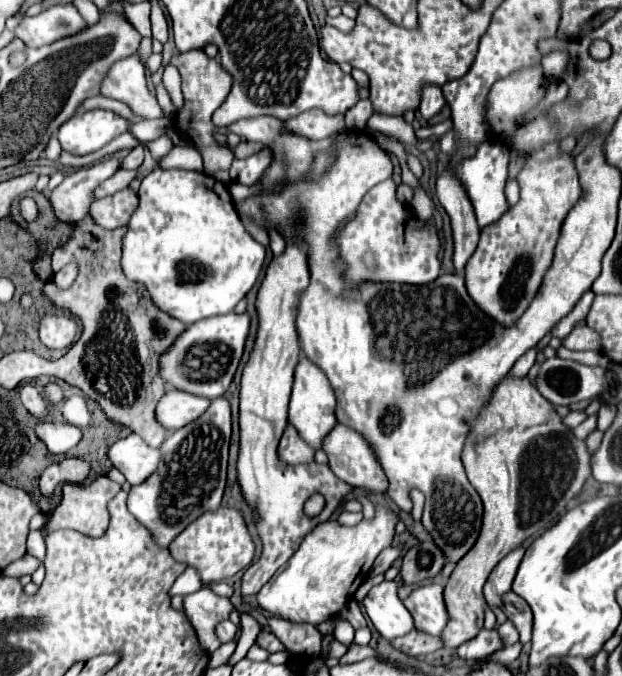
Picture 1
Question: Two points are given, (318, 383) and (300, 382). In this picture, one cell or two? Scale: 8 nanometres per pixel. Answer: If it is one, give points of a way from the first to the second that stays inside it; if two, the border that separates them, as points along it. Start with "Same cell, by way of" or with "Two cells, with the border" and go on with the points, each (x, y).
Same cell, by way of (302, 395)

